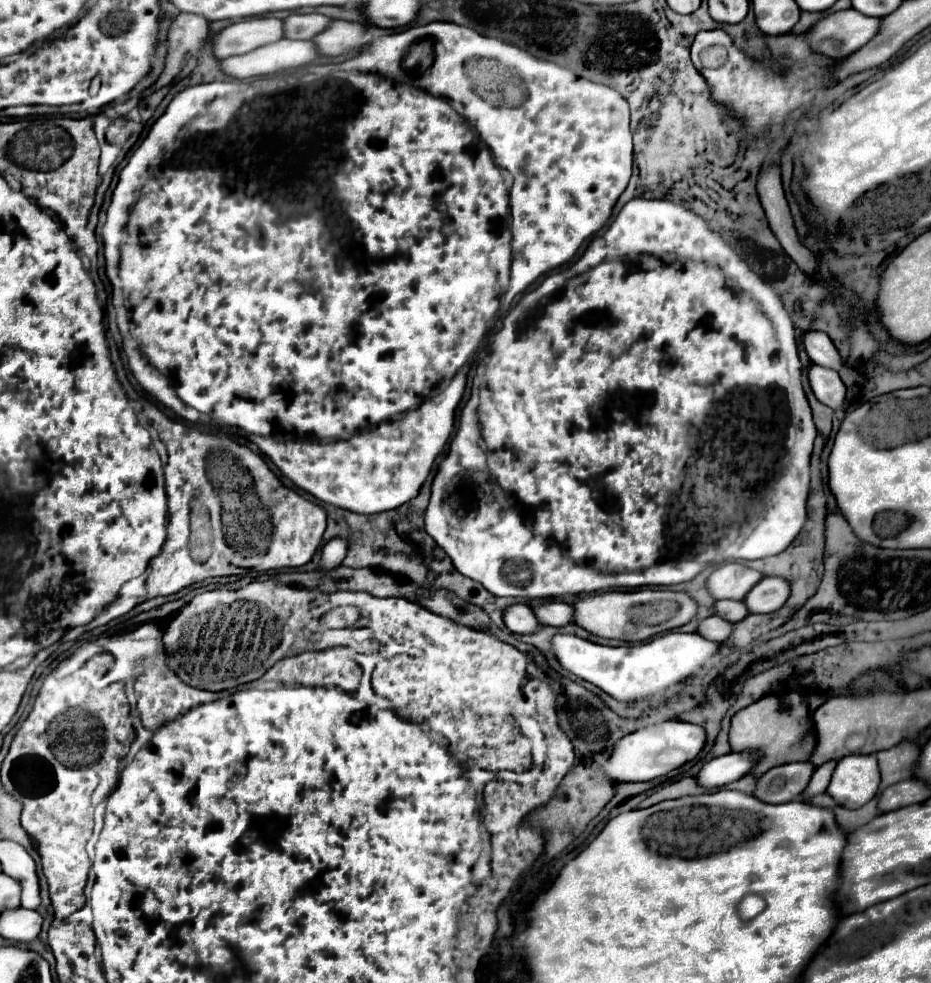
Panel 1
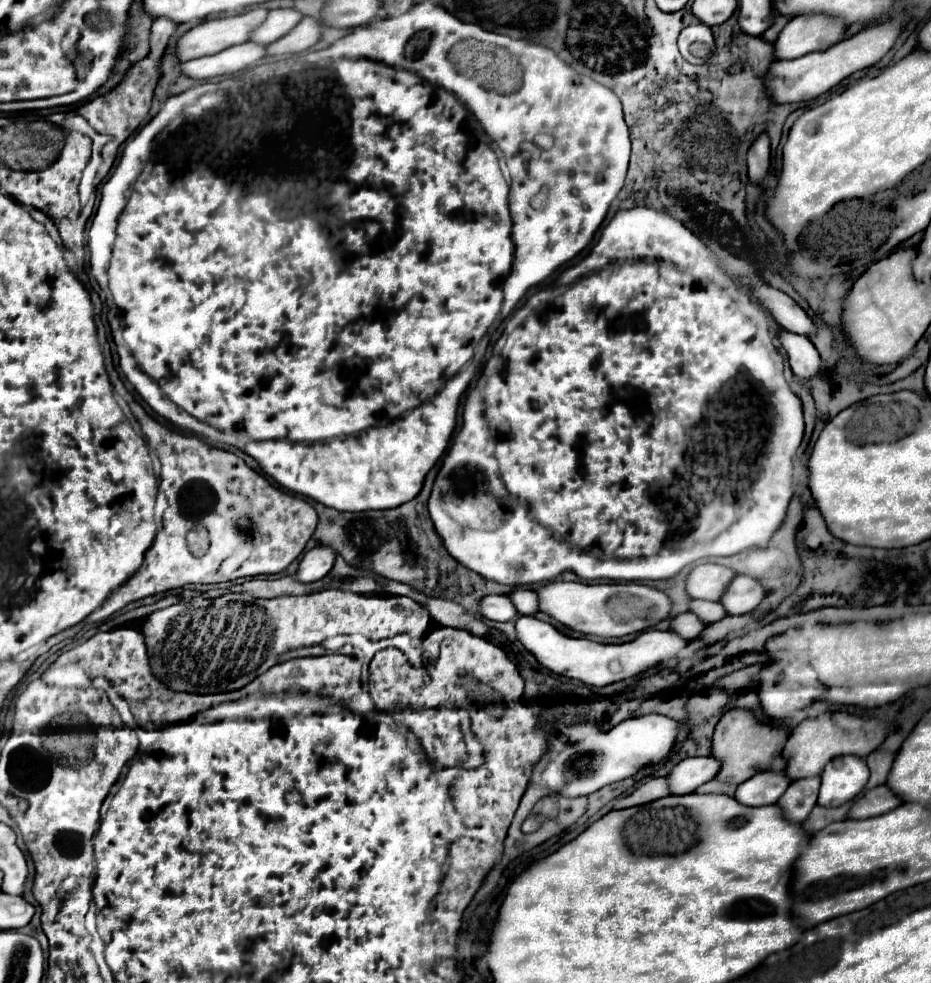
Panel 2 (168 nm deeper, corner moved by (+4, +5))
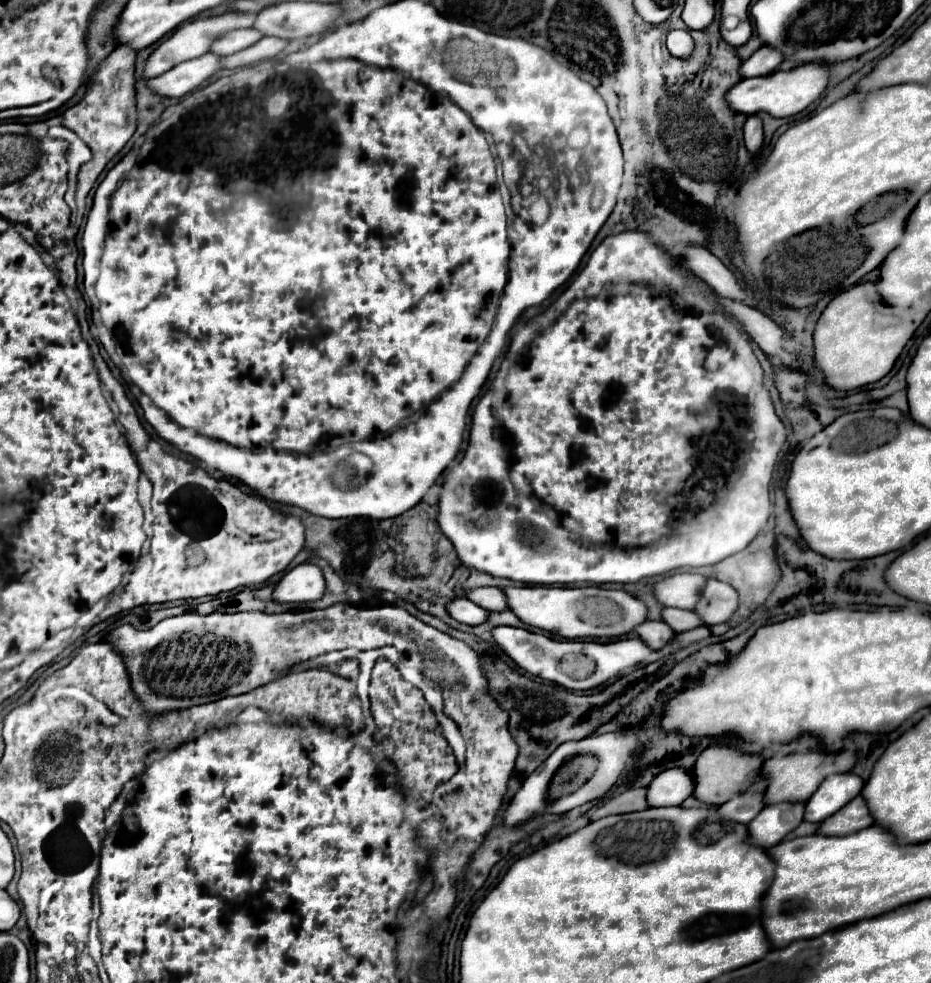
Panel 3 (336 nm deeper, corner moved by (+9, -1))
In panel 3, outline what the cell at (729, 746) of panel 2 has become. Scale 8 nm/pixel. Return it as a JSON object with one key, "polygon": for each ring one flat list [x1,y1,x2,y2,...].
{"polygon":[[711,744,703,754,697,758,693,774,695,774,695,798,703,800,711,806,721,806,723,802,731,800,737,794,747,792,755,780,759,778,763,768,763,756,761,754,745,754,735,746,729,744]]}

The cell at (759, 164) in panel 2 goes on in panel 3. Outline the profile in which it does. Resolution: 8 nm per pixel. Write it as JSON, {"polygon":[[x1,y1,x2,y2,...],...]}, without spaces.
{"polygon":[[749,116,745,126,743,126,743,138,745,138,745,148,755,154,763,146,763,126,759,116]]}

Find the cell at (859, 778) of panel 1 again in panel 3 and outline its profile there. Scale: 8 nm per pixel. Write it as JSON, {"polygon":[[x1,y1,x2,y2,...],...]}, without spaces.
{"polygon":[[831,774,827,776,815,794,807,802,805,820,823,822,839,808,843,808,851,798,859,796,863,790,863,780,857,774]]}

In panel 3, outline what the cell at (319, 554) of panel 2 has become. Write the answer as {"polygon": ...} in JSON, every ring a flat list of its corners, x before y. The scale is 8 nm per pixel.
{"polygon":[[303,562,289,570,273,592,275,602,311,602,325,592,325,580,319,566]]}

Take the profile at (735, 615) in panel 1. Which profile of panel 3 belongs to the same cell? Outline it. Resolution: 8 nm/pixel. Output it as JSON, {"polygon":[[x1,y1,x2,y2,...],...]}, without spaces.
{"polygon":[[665,608,663,610,663,622,667,622,677,634,693,630,697,626,703,626,703,620,693,610,679,610,679,608]]}

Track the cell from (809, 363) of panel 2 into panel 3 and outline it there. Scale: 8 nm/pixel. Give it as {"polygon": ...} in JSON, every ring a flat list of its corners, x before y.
{"polygon":[[719,298,719,302,725,306,725,310,729,314,733,314,749,332,749,336,759,344,759,348,767,354,767,356,775,356,781,354,783,350,783,328,773,322,769,316,765,316,763,312,755,310,755,308,747,308,739,302,731,302,727,298]]}

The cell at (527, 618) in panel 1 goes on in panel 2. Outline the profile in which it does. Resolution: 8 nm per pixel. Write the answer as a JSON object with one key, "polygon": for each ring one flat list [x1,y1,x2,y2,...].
{"polygon":[[484,596,480,600,480,614,494,622,508,622,516,616,516,608,508,596]]}

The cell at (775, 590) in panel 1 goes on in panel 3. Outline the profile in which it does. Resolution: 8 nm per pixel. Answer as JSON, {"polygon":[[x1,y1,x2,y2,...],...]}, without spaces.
{"polygon":[[707,580,707,586,701,592,701,600,695,606,695,612,701,614,707,626,727,622,739,606,737,590,721,580]]}

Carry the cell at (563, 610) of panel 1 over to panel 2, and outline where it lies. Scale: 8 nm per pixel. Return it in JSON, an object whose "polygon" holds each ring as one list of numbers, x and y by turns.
{"polygon":[[518,588,518,590,510,592,508,598,512,600,514,608,516,608,520,614,534,614,534,612,538,612,538,598,536,598,536,594,534,594,532,590,522,590,522,588]]}

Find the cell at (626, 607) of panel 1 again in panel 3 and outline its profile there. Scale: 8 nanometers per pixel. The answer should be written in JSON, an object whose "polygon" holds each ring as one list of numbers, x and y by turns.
{"polygon":[[523,586,505,588,511,610,529,626,559,634,563,638,619,638,633,632,647,620,647,606,623,590,605,590,597,586,561,588,561,586]]}

